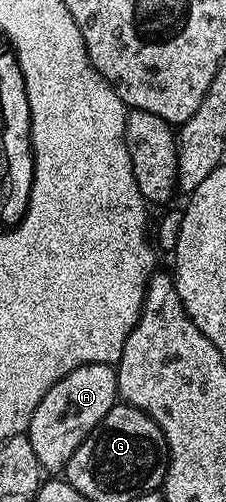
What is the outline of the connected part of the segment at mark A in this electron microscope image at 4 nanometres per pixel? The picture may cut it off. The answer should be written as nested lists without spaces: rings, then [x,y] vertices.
[[[90,363],[73,369],[45,397],[33,413],[25,432],[32,443],[42,470],[47,473],[59,473],[66,468],[69,457],[91,435],[91,431],[113,409],[119,399],[119,386],[115,376],[115,367],[110,363]]]

